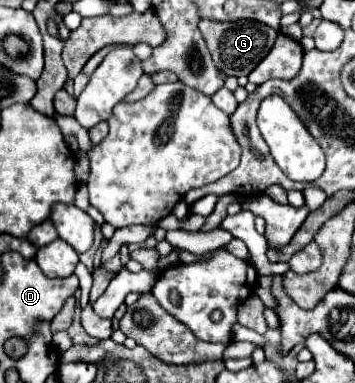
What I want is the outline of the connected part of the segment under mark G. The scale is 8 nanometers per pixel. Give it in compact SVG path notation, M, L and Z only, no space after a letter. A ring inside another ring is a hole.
M201 20L199 30L203 32L203 38L207 40L207 48L213 56L213 62L217 68L223 70L227 76L249 76L249 72L269 54L273 48L273 42L277 38L277 30L261 24L261 22L213 22L213 20ZM221 38L223 38L223 56L221 56Z

